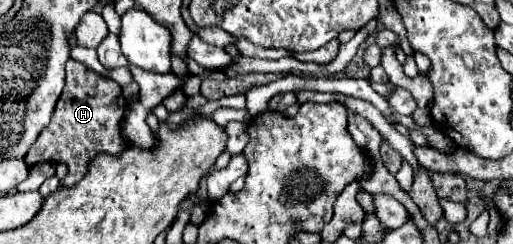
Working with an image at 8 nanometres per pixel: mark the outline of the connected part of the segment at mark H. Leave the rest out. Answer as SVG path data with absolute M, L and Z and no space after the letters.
M70 57L66 63L66 87L56 103L52 121L34 141L24 161L28 161L28 165L42 161L64 163L68 167L68 175L64 177L62 185L76 185L76 181L84 177L88 161L96 153L118 155L126 149L126 141L122 139L124 107L112 107L118 103L122 103L122 87L118 83L94 73L92 69L86 69L84 63Z

